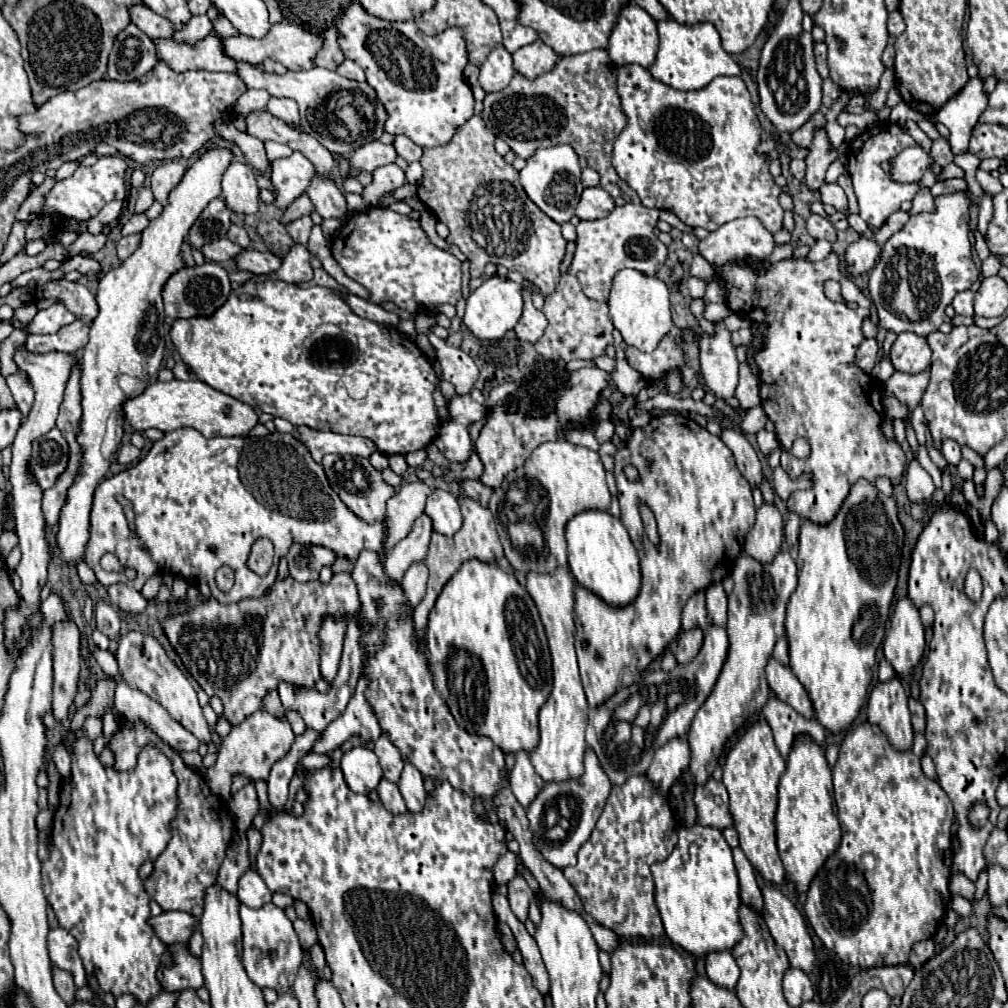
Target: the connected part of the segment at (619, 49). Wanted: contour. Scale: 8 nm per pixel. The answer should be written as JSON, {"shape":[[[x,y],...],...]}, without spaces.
{"shape":[[[625,6],[609,38],[611,60],[621,64],[639,64],[649,68],[657,56],[657,22],[639,6]]]}

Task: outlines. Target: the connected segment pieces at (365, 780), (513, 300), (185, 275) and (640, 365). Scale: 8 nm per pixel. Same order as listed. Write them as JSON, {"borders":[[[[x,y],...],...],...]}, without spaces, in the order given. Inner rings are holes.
{"borders":[[[[357,746],[345,752],[341,760],[341,770],[349,788],[357,794],[369,794],[371,790],[375,790],[383,776],[375,752],[365,746]]],[[[499,276],[485,278],[485,282],[467,298],[463,326],[479,340],[497,340],[503,338],[505,332],[515,328],[517,320],[521,318],[521,308],[523,308],[521,288],[515,282],[503,280]]],[[[205,262],[203,266],[193,268],[179,268],[169,280],[165,282],[165,288],[161,290],[165,314],[171,318],[191,318],[191,316],[209,316],[219,306],[225,304],[227,296],[231,292],[227,270],[217,262]]],[[[665,336],[661,340],[661,344],[645,354],[645,352],[639,352],[637,348],[633,346],[627,346],[625,348],[625,354],[627,354],[627,362],[639,370],[647,380],[653,380],[653,378],[659,378],[663,376],[667,370],[671,368],[681,368],[685,364],[685,356],[683,356],[683,350],[669,338]]]]}

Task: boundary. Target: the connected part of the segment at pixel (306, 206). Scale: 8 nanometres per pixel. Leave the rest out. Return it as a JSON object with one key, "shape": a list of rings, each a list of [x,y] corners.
{"shape":[[[303,194],[303,196],[299,196],[299,198],[283,212],[281,224],[289,224],[289,222],[293,222],[293,220],[297,220],[297,218],[301,218],[301,216],[311,214],[311,212],[313,212],[313,204],[311,204],[309,196]]]}

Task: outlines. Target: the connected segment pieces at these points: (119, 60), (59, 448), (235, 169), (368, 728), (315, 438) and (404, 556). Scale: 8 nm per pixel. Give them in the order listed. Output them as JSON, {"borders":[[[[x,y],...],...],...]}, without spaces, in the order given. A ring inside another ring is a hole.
{"borders":[[[[135,24],[123,28],[109,54],[107,76],[111,80],[137,80],[157,64],[157,48],[153,40]]],[[[57,428],[33,440],[29,472],[37,478],[41,490],[47,490],[55,484],[57,476],[67,466],[67,458],[69,458],[69,446]]],[[[233,162],[223,174],[223,200],[237,214],[259,212],[259,186],[249,164]]],[[[361,674],[359,682],[357,682],[357,690],[355,690],[353,698],[349,700],[345,712],[321,732],[321,736],[315,740],[311,752],[331,754],[353,734],[357,734],[365,740],[377,740],[381,736],[381,726],[377,724],[377,716],[365,698],[367,686],[369,686],[369,678],[365,674]]],[[[297,426],[299,440],[309,448],[315,462],[321,462],[325,454],[353,454],[369,458],[377,448],[371,440],[365,440],[361,436],[345,436],[335,432],[317,432],[313,428]]],[[[423,514],[421,518],[415,520],[413,530],[407,538],[403,538],[393,552],[383,560],[383,568],[385,574],[391,578],[391,582],[401,584],[403,574],[407,572],[407,568],[415,562],[423,562],[429,550],[429,540],[431,540],[431,520],[427,514]]]]}

